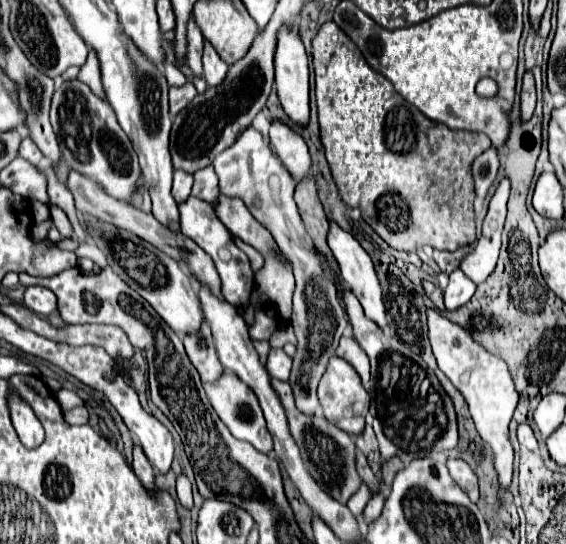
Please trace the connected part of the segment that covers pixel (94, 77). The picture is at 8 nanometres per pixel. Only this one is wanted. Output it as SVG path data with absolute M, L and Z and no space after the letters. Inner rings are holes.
M89 50L89 58L87 58L85 66L79 70L77 80L87 82L87 86L91 90L95 90L95 94L101 96L101 100L105 100L105 92L101 86L101 66L99 66L99 58L97 58L97 54L93 54L93 50Z

